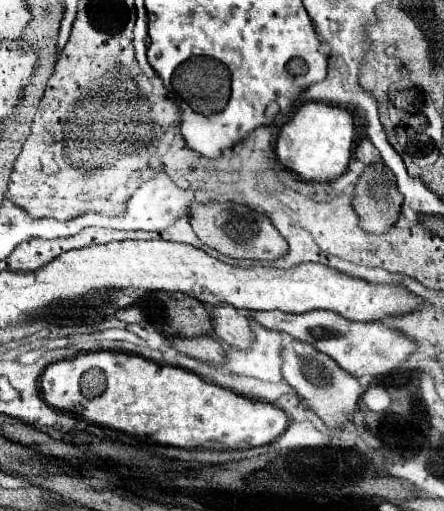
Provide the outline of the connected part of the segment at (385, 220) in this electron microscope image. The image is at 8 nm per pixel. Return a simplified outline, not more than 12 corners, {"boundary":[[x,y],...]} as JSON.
{"boundary":[[383,161],[367,165],[353,197],[361,227],[385,233],[403,195]]}

